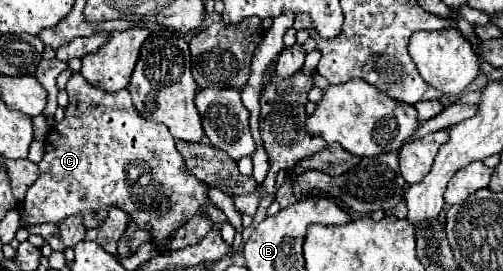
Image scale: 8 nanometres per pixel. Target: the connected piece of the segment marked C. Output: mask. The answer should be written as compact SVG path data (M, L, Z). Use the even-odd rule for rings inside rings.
M73 74L65 86L69 97L69 103L65 108L65 118L57 122L47 140L45 140L45 154L39 162L41 176L37 182L27 190L23 208L21 208L21 226L31 224L45 224L73 216L83 214L87 228L97 228L105 218L111 204L117 204L123 208L139 226L147 226L147 230L155 230L155 242L153 244L165 244L167 238L173 234L175 228L183 226L193 214L203 210L213 220L213 230L219 230L225 222L225 214L215 208L209 198L205 184L199 182L191 172L185 168L185 162L181 154L175 148L175 140L167 126L145 120L139 116L131 102L129 90L107 94L95 86L91 86L81 74ZM93 212L99 216L95 218Z

